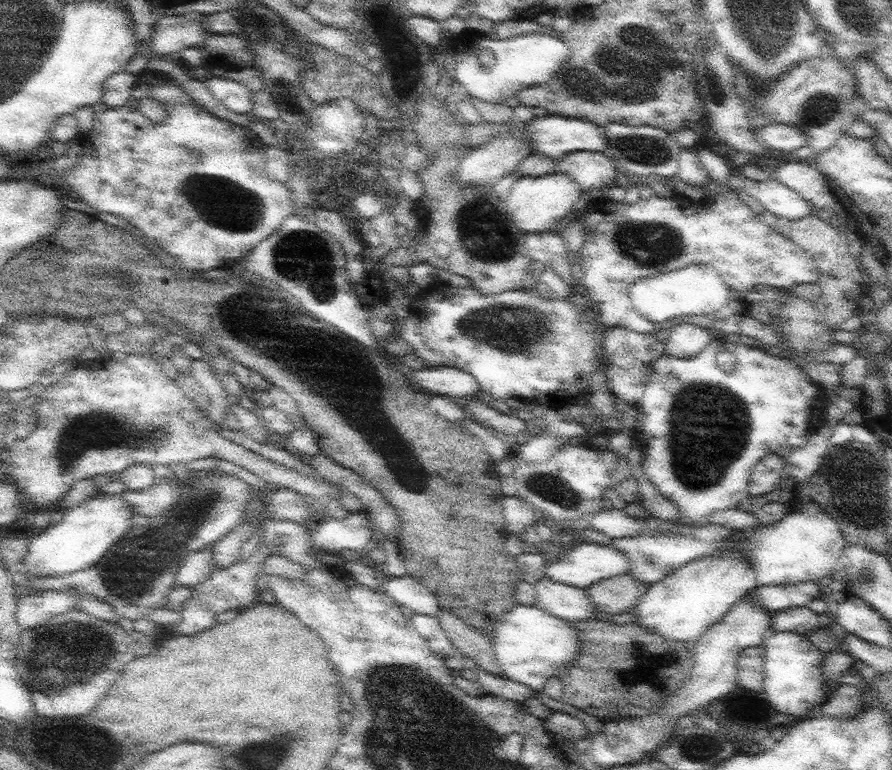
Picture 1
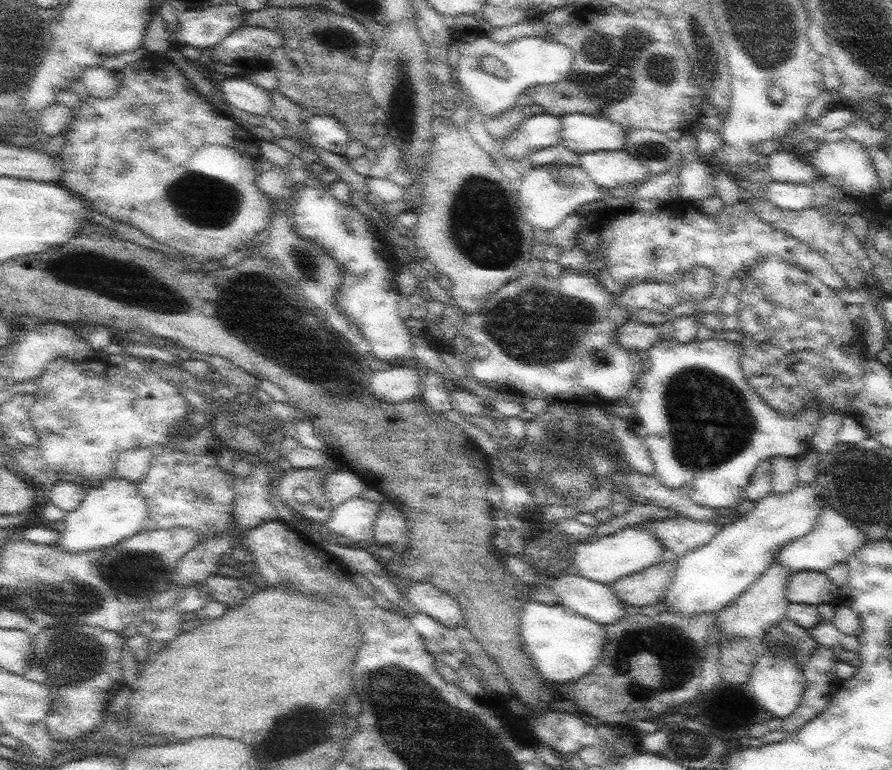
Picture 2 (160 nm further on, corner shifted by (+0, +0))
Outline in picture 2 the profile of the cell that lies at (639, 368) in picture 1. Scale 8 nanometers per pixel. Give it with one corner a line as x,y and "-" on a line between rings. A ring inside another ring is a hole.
629,319
617,330
616,339
624,348
640,352
649,351
662,338
664,335
660,333
658,326

